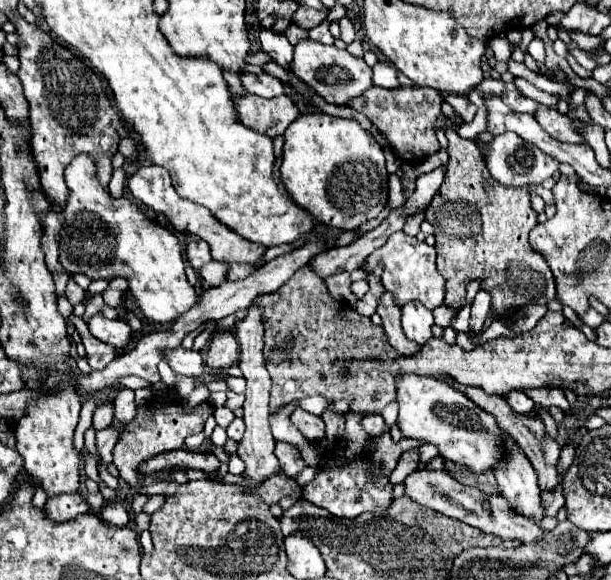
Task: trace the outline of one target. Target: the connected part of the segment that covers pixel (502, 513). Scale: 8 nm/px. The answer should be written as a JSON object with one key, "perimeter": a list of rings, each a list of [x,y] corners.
{"perimeter":[[[416,470],[406,478],[404,484],[406,484],[406,494],[414,502],[434,508],[440,514],[458,518],[486,534],[496,534],[500,538],[510,538],[510,540],[518,538],[524,544],[537,544],[546,535],[547,531],[540,530],[537,524],[532,524],[524,516],[518,516],[516,512],[512,512],[500,494],[486,494],[478,488],[464,486],[458,480],[454,480],[446,470]]]}

